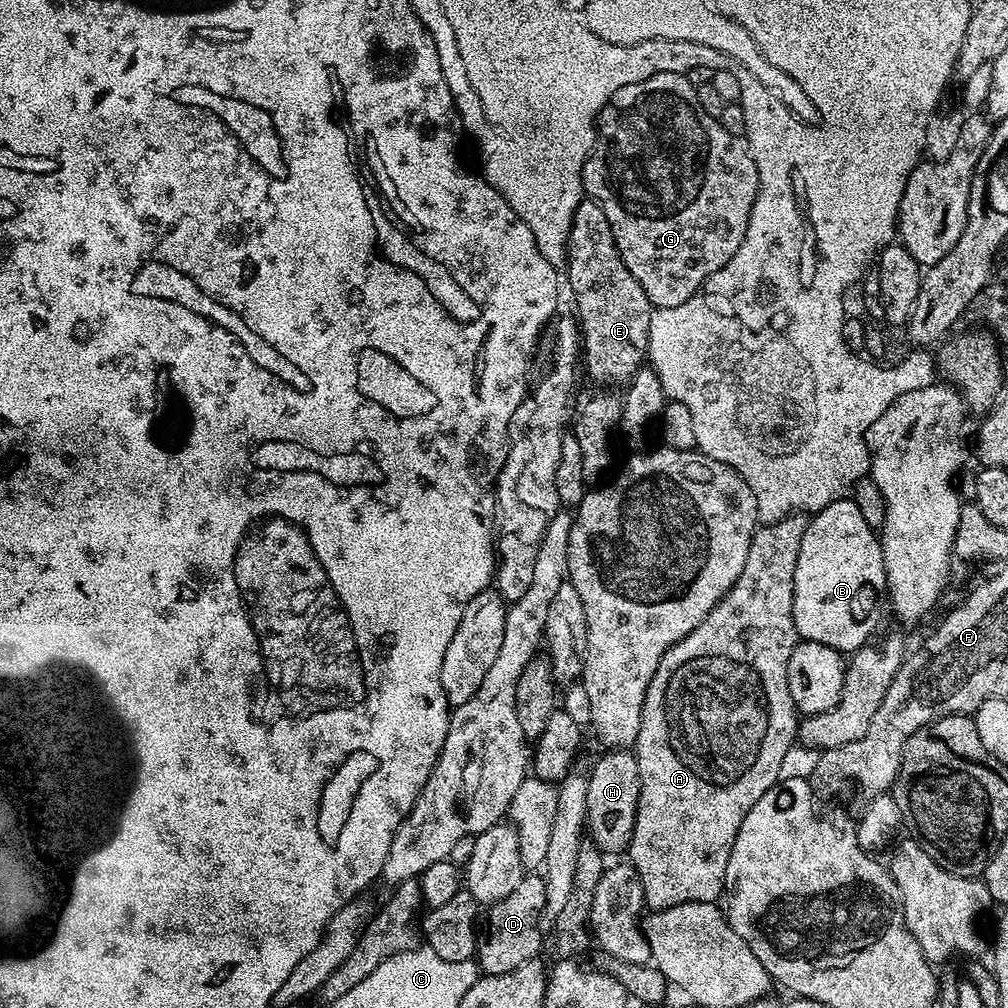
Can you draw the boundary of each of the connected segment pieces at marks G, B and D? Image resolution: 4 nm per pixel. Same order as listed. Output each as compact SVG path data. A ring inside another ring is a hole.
M669 72L666 74L654 74L654 78L646 78L642 82L634 82L630 86L622 86L622 90L614 90L614 94L602 106L602 110L596 121L596 141L592 147L592 152L586 158L584 169L580 172L580 177L584 183L584 196L589 200L596 200L598 206L602 206L602 214L606 214L606 222L610 222L610 230L614 234L614 242L618 246L618 254L622 254L622 262L626 262L626 270L630 270L630 274L634 274L634 278L638 278L638 286L642 286L642 290L646 290L653 309L678 306L679 303L686 302L686 298L693 296L704 285L706 278L710 278L710 274L714 274L722 266L726 266L726 262L730 262L730 258L734 258L734 254L738 254L738 246L742 246L742 238L746 234L746 226L750 222L750 210L756 201L756 191L760 188L758 166L754 162L751 150L748 149L747 139L744 136L730 134L730 130L726 130L720 125L717 117L706 114L706 110L702 110L702 106L698 106L695 87L687 81L684 74L670 74Z
M841 498L830 502L820 512L815 513L808 520L806 530L802 534L802 542L798 546L798 566L794 566L794 626L796 634L800 640L809 640L810 642L822 642L822 646L830 646L836 652L841 654L851 654L858 649L865 647L872 636L872 631L880 624L880 615L886 612L886 593L888 583L886 582L886 570L884 569L884 559L880 548L880 538L877 529L872 528L866 518L862 518L862 510L858 510L855 499Z
M525 874L522 882L514 886L511 894L506 894L498 903L491 905L488 912L488 929L483 929L482 942L477 943L475 955L480 971L485 976L510 974L522 962L537 959L540 952L540 920L546 906L546 886L540 874Z

